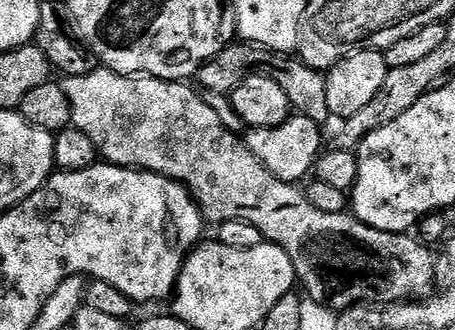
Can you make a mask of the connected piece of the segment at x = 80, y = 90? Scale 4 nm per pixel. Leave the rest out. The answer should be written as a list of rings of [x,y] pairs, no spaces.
[[[106,68],[89,72],[89,76],[63,78],[61,85],[65,96],[69,96],[71,126],[76,130],[85,132],[85,136],[89,136],[89,140],[93,140],[96,155],[104,163],[112,166],[124,166],[130,170],[148,170],[154,174],[171,178],[174,182],[180,182],[191,193],[191,197],[194,198],[195,203],[202,210],[204,219],[208,223],[218,224],[220,222],[228,222],[229,220],[245,220],[249,224],[253,224],[253,228],[257,228],[257,232],[261,232],[264,240],[281,247],[289,256],[289,260],[293,260],[293,268],[295,269],[298,285],[301,287],[301,290],[303,286],[304,291],[302,290],[302,293],[310,301],[327,306],[330,310],[342,312],[348,310],[350,306],[358,306],[366,302],[371,304],[406,304],[412,300],[430,298],[436,289],[437,258],[434,253],[431,255],[432,247],[430,245],[424,244],[418,237],[412,236],[410,233],[394,234],[393,232],[381,232],[377,228],[369,228],[369,224],[357,220],[355,215],[350,212],[341,214],[317,212],[317,208],[313,208],[313,204],[309,204],[306,193],[298,185],[277,180],[277,176],[273,176],[273,172],[269,172],[269,168],[265,168],[265,164],[261,164],[261,160],[257,160],[257,156],[253,156],[253,152],[249,152],[246,141],[240,135],[229,132],[229,128],[225,128],[225,124],[221,124],[221,116],[217,116],[217,112],[213,112],[213,108],[209,108],[207,98],[194,85],[191,87],[191,84],[188,84],[186,81],[170,82],[160,78],[118,74]]]

